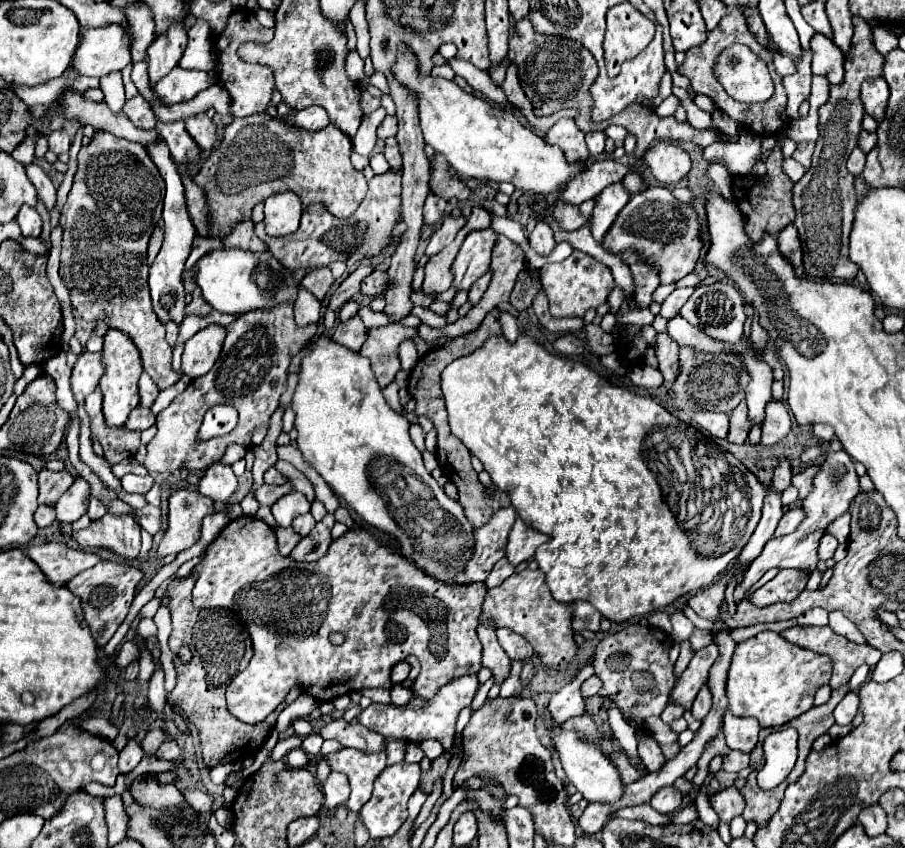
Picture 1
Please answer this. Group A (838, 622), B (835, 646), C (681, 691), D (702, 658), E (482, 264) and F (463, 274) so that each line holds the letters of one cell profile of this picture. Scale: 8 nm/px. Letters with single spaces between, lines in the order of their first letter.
A
B
C D
E F

